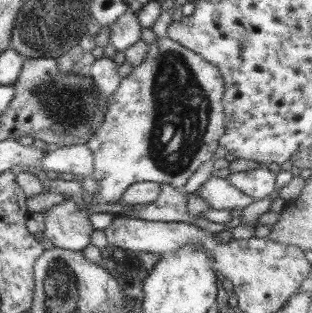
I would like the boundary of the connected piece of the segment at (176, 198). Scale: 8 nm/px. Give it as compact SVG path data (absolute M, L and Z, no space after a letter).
M159 184L159 187L160 190L155 201L140 205L137 209L127 209L127 212L118 215L133 216L143 219L143 221L192 223L211 234L225 229L224 224L209 222L203 217L191 218L185 208L187 197L183 190L171 188L169 184Z

